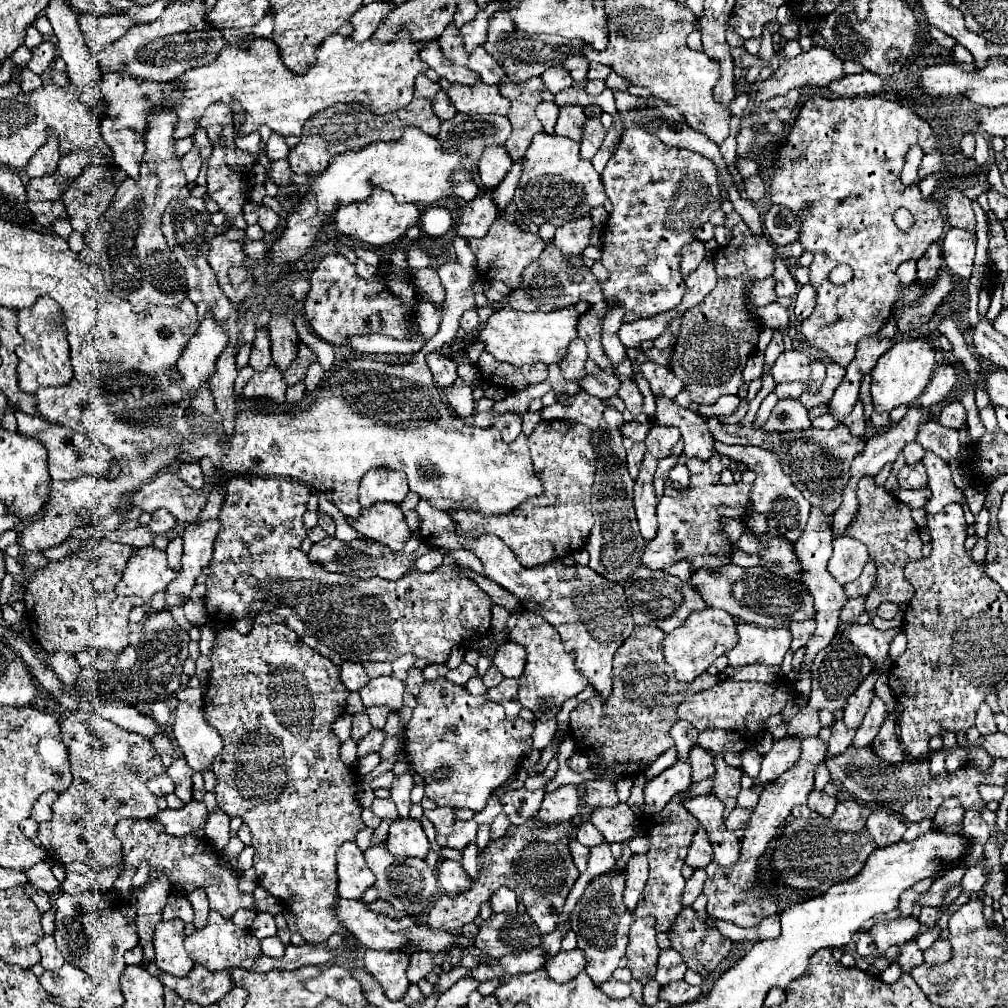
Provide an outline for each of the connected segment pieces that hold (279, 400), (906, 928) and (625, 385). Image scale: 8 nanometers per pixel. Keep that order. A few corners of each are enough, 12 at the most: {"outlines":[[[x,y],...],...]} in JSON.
{"outlines":[[[276,366],[256,372],[242,398],[284,404],[286,380]],[[894,918],[870,930],[878,952],[916,940],[916,918]],[[620,378],[618,396],[636,416],[642,412],[642,394],[634,380]]]}

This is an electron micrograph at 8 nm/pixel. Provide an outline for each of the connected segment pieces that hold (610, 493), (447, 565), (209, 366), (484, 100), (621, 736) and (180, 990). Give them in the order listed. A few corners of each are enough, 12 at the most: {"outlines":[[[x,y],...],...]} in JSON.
{"outlines":[[[580,392],[542,408],[594,432],[588,566],[620,582],[642,566],[622,414]],[[232,476],[204,606],[274,612],[334,664],[444,664],[490,596],[444,558],[400,580],[300,550],[312,494]],[[212,314],[176,362],[182,394],[210,382],[228,334]],[[452,84],[446,92],[460,114],[506,116],[500,88]],[[634,626],[608,700],[570,712],[592,766],[638,776],[674,746],[676,710],[718,684],[682,684],[664,632]],[[194,964],[184,978],[158,980],[182,1000],[216,1004],[234,986],[230,974]]]}

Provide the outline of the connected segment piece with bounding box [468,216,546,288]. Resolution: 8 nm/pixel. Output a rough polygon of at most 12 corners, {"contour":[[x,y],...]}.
{"contour":[[498,216],[468,240],[484,282],[518,288],[544,250],[538,234]]}

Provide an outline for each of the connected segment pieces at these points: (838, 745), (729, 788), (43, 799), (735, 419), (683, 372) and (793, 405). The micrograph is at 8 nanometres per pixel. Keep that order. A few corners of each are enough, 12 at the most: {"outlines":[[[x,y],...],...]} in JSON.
{"outlines":[[[842,720],[832,726],[828,758],[842,754],[854,740],[854,730]],[[712,754],[714,794],[724,802],[723,819],[734,810],[740,792],[740,768]],[[46,792],[32,806],[30,818],[38,824],[52,818],[52,802],[58,792]],[[740,401],[738,410],[730,416],[719,416],[725,424],[737,424],[748,411],[748,402]],[[726,214],[716,288],[684,314],[670,362],[696,404],[738,394],[758,322],[744,288],[774,246]],[[780,400],[764,424],[768,432],[810,428],[800,400]]]}

